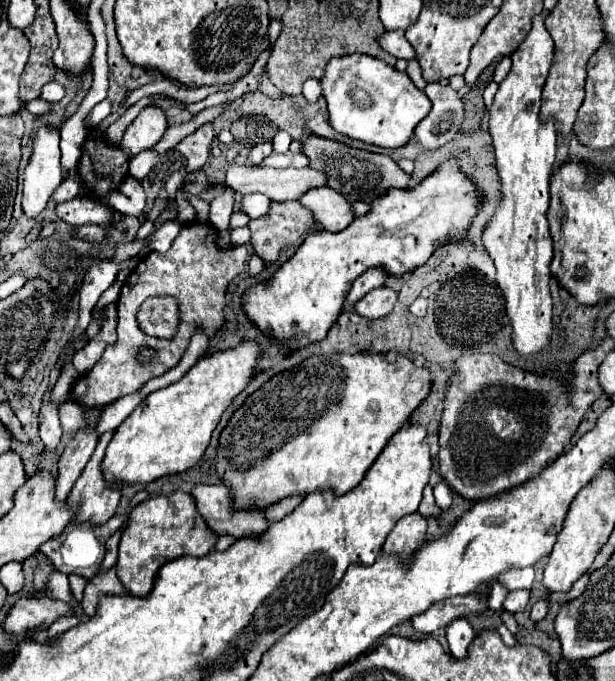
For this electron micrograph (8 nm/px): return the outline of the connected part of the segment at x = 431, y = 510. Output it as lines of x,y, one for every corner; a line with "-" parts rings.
427,486
425,488
425,492
423,492
423,502
421,502
421,506
419,506
419,512
425,516
425,518
429,518
429,516
437,516
439,514
439,506
435,504
435,498
433,498
433,488
431,486

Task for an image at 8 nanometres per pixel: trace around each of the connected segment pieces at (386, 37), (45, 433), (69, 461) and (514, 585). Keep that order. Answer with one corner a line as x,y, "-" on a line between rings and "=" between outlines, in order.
389,30
379,38
381,46
393,54
395,58
405,58
405,60
415,60
415,48
409,44
405,38
403,30
=
51,402
41,406
39,416
41,416
41,426
39,426
39,436
45,444
45,452
53,454
59,446
61,440
61,424
59,424
59,416
57,416
59,406
53,406
=
93,430
77,432
71,442
67,444
65,452
57,462
57,482
55,482
55,498
63,502
71,492
75,480
83,472
85,464
89,462
93,450
97,446
97,434
=
525,568
525,570
509,570
509,574
503,574
499,582
509,590
517,590
517,588
531,588
533,580
535,580
533,568

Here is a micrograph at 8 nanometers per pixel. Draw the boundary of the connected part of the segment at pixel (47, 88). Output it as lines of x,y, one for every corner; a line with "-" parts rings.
49,82
49,84
45,84
45,86
41,88
39,98
47,100
47,102
57,102
57,100
63,98
63,86
57,84
57,82

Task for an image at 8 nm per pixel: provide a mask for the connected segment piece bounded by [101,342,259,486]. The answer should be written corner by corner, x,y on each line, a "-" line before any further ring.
239,344
199,360
179,382
151,392
115,430
101,462
105,482
109,486
147,484
195,466
203,456
221,414
251,382
257,356
257,344

